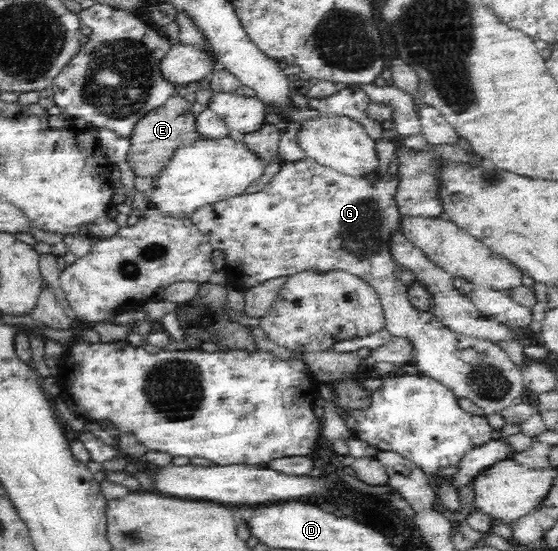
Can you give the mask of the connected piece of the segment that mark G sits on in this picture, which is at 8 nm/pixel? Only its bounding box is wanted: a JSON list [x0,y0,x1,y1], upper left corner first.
[191,159,525,416]

